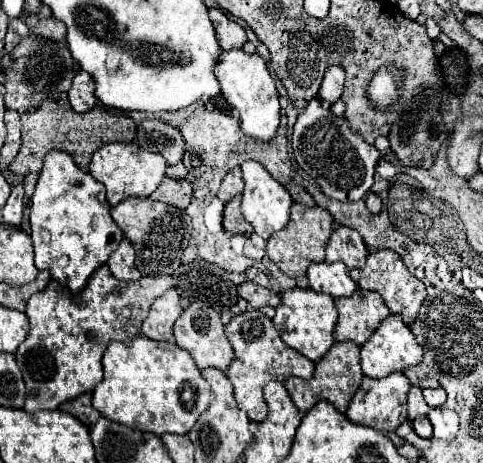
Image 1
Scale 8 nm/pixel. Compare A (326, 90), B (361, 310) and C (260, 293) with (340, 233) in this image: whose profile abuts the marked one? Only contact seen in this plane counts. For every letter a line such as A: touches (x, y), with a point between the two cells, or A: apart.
A: apart
B: apart
C: apart

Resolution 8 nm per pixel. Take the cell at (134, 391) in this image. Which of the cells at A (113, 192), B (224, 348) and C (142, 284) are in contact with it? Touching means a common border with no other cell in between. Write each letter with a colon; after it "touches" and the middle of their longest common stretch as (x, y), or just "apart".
A: apart
B: touches (189, 353)
C: touches (103, 354)

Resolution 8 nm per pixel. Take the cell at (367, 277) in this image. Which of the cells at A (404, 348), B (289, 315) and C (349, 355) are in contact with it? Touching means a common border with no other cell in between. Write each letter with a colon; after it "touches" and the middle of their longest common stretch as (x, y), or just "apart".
A: touches (400, 318)
B: apart
C: apart

